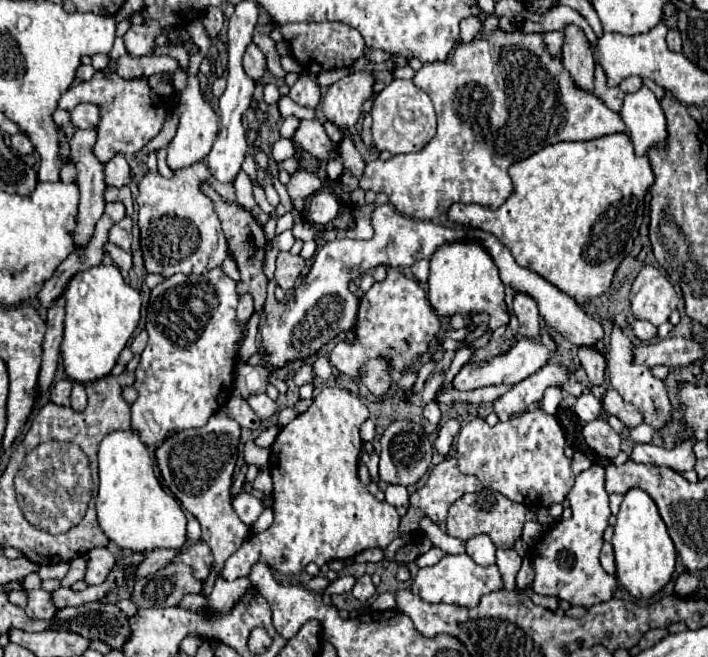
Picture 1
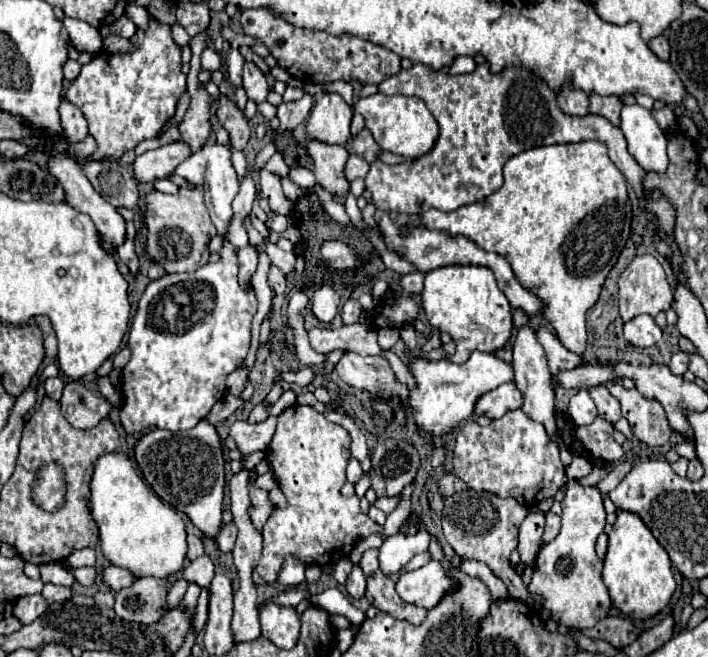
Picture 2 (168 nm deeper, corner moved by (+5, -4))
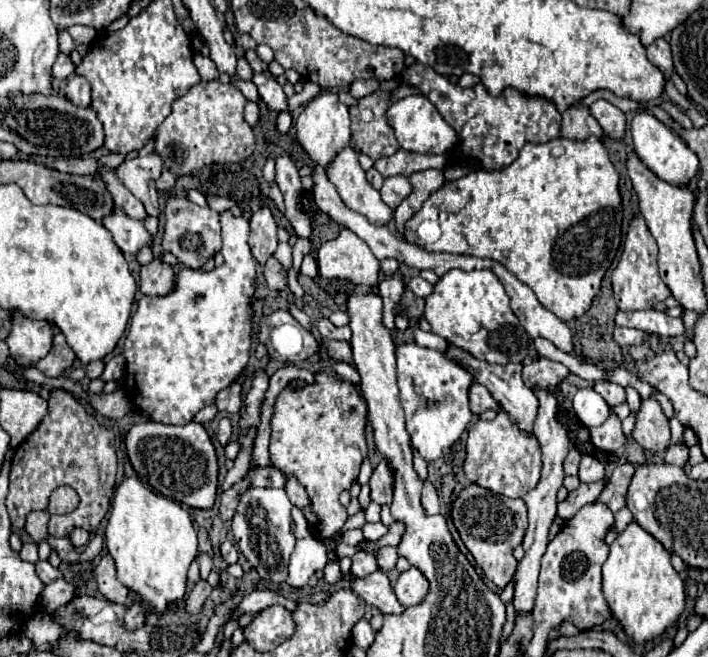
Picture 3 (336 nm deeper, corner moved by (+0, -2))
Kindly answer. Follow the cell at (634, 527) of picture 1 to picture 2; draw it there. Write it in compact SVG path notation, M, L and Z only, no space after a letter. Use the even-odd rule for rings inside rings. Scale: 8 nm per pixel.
M626 511L618 513L612 533L608 535L602 581L608 587L612 605L624 615L630 615L632 619L650 619L656 613L662 613L670 603L676 589L672 563L668 559L668 553L654 539L650 529L642 523L638 515Z

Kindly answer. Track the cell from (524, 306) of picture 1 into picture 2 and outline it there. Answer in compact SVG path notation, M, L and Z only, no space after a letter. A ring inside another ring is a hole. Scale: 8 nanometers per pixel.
M522 327L518 329L516 341L514 341L514 359L512 359L512 367L514 367L514 383L516 387L522 391L524 395L524 403L522 403L522 411L532 419L544 425L546 433L550 435L552 441L556 441L556 419L554 419L554 389L550 385L550 371L548 371L548 361L546 361L546 353L542 349L542 345L538 343L534 331L530 327Z

